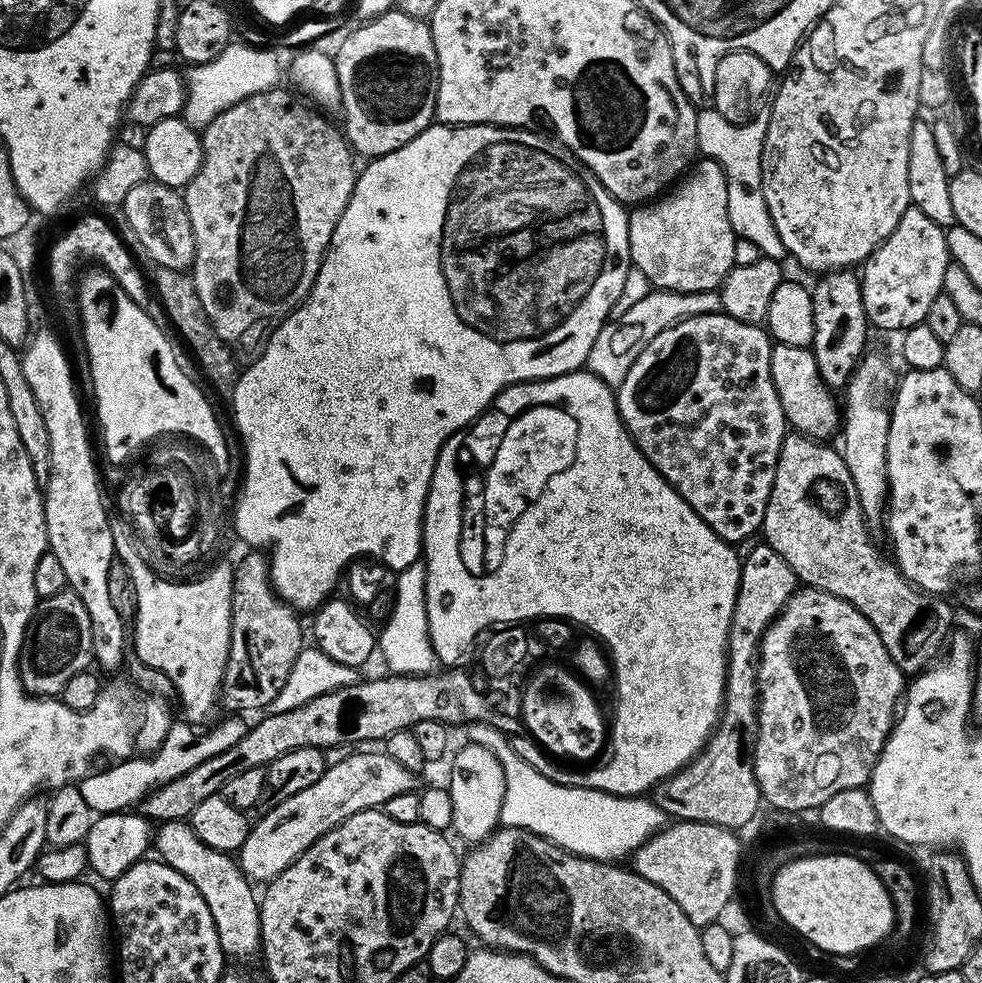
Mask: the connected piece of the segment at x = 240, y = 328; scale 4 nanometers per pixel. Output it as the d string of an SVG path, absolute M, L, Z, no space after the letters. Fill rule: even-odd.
M277 86L269 92L254 94L222 110L212 122L206 125L200 138L200 145L204 151L200 169L198 174L194 174L192 181L185 184L182 189L186 214L190 214L190 230L194 230L194 258L190 275L198 290L198 298L202 298L202 310L206 310L208 321L212 324L212 331L216 332L218 338L222 338L222 342L226 342L233 353L244 362L251 361L259 353L264 346L264 341L271 336L272 329L278 327L307 298L324 261L324 255L328 253L328 243L332 240L334 226L338 226L338 218L342 218L342 210L346 210L350 202L358 175L358 164L356 168L355 162L352 161L354 153L343 131L337 125L335 128L324 117L327 115L323 111L305 102L295 91L285 88Z

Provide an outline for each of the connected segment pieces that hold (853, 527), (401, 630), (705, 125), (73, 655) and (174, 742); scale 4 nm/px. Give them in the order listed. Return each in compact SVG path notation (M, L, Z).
M789 431L785 435L778 454L774 486L766 502L763 543L769 544L785 560L801 585L829 592L850 602L850 606L854 606L858 614L878 630L882 646L886 646L896 665L906 674L919 674L941 655L954 628L952 608L944 596L933 596L909 582L895 563L876 549L868 533L870 525L864 519L864 511L858 502L858 490L854 490L854 478L850 478L850 470L846 470L843 455L837 449L835 452L832 446L828 442L801 436L799 432Z
M417 562L408 568L399 569L394 580L394 603L392 615L378 632L378 652L388 663L387 671L398 676L422 676L431 673L438 661L428 637L428 619L424 613L423 563Z
M712 106L697 111L697 149L707 159L718 162L726 174L726 202L728 203L728 213L730 214L730 226L736 231L737 237L754 242L758 246L761 256L768 256L772 260L783 261L786 253L782 246L782 238L778 238L778 230L774 230L774 218L770 218L770 210L766 210L766 197L762 194L762 146L764 145L764 135L768 129L767 119L752 118L747 123L735 124L728 122L716 112Z
M71 590L43 597L30 618L30 626L26 626L26 638L22 642L22 686L34 696L56 698L66 686L66 682L74 678L74 674L89 671L93 664L90 614L86 614L82 598L78 598L78 594Z
M224 720L221 724L213 723L211 725L213 728L205 736L195 740L192 737L193 725L187 722L179 723L173 723L169 727L166 738L153 754L136 754L113 763L116 764L113 768L104 768L101 772L89 771L78 784L82 798L86 798L86 806L90 806L96 814L127 812L135 809L140 800L146 798L146 794L153 788L172 782L174 778L186 774L186 770L194 770L198 762L206 762L206 758L214 758L214 754L222 754L222 750L230 750L230 746L240 741L249 729L249 725L243 724L240 720Z

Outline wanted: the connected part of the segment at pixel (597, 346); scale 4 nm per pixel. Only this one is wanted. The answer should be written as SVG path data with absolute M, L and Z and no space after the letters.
M654 290L650 294L646 294L646 298L642 298L642 302L630 306L630 310L626 310L626 314L622 314L622 318L605 324L588 355L587 371L602 378L602 382L606 382L610 386L618 386L626 378L630 366L634 366L638 354L642 354L645 346L658 334L662 334L662 330L666 330L678 320L718 311L721 311L719 291L666 292Z

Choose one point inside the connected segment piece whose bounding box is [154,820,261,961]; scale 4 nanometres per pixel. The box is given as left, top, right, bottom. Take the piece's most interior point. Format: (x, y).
(217, 876)

